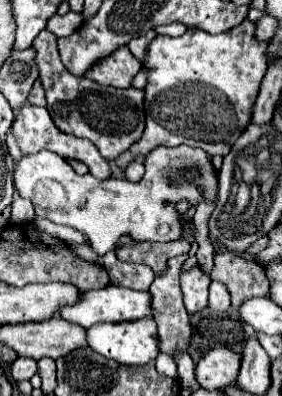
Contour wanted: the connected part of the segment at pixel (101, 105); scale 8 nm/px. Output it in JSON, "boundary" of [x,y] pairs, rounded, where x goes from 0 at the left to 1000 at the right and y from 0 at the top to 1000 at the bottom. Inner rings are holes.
{"boundary":[[[149,76],[142,91],[121,101],[113,121],[128,126],[128,162],[149,217],[163,227],[163,258],[170,258],[163,273],[191,313],[220,333],[262,338],[277,348],[312,348],[319,359],[340,364],[340,374],[376,404],[404,404],[426,384],[447,384],[504,343],[518,313],[511,227],[482,222],[426,227],[426,222],[355,217],[333,202],[248,187],[213,157],[199,91],[177,76]]]}

